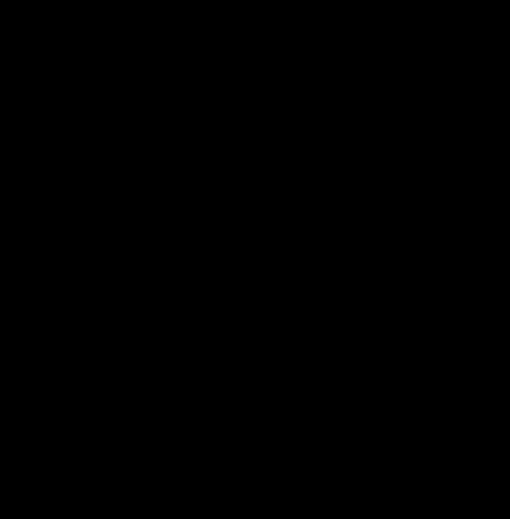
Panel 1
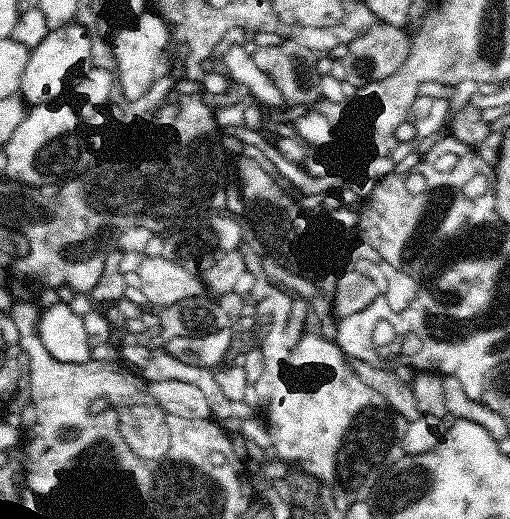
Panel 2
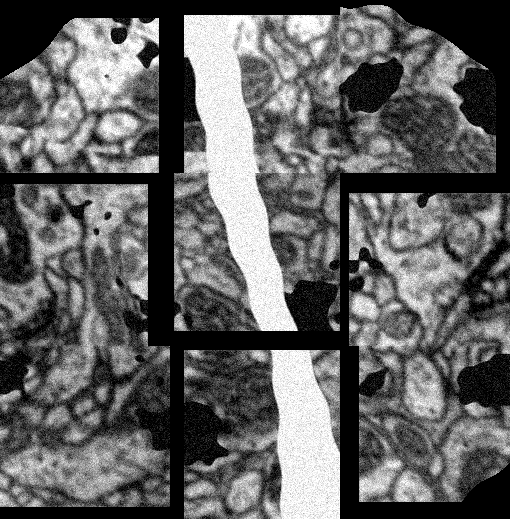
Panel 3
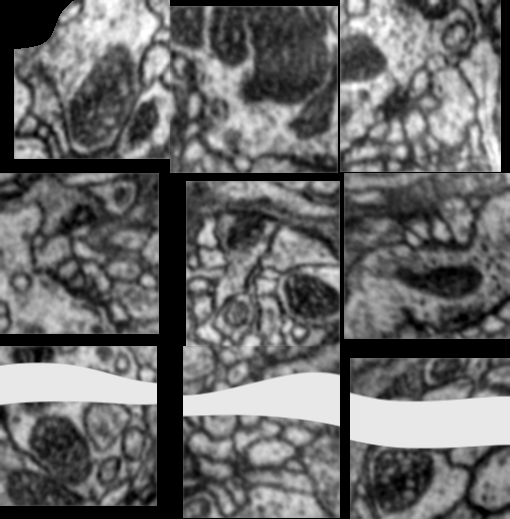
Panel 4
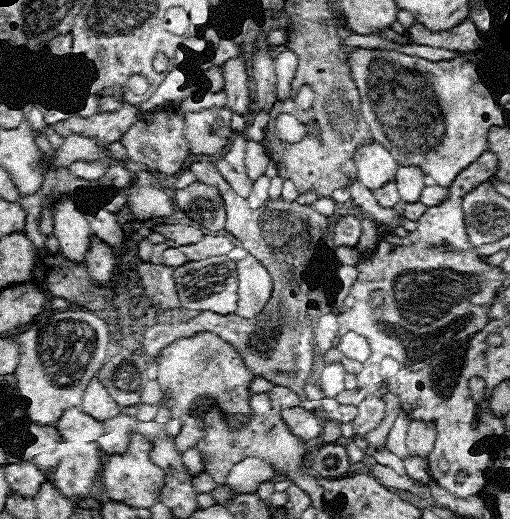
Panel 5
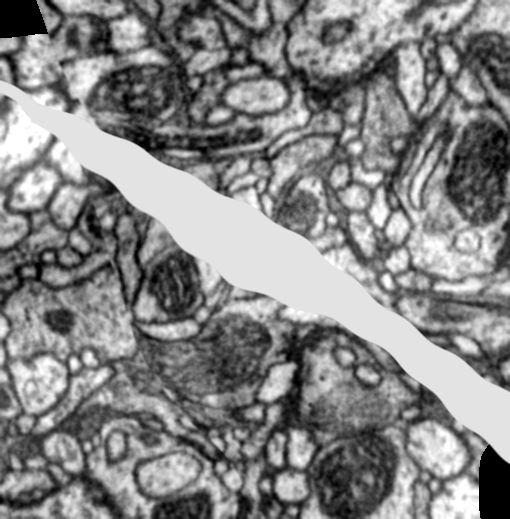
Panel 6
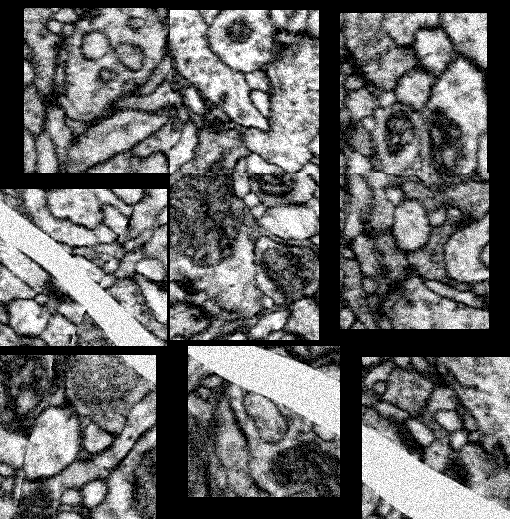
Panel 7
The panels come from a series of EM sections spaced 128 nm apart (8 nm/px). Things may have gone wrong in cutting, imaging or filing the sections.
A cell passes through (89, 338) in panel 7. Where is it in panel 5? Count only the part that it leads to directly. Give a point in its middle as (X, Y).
(321, 164)

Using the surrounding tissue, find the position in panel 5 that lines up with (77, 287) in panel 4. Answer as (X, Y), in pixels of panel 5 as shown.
(225, 47)

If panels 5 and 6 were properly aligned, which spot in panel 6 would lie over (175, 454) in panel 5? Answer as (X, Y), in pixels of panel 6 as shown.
(24, 257)

